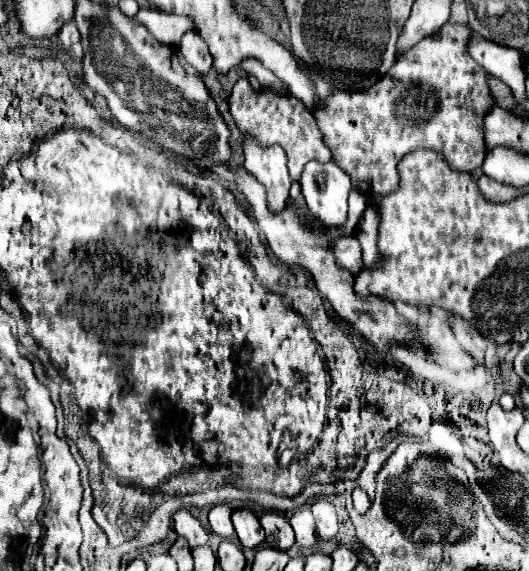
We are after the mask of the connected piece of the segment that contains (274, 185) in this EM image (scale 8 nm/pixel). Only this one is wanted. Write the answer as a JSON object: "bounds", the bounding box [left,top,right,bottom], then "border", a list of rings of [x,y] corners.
{"bounds":[244,141,290,213],"border":[[[256,141],[244,143],[244,167],[266,187],[266,201],[272,213],[282,213],[288,201],[290,175],[286,167],[286,153],[278,145],[260,149]]]}

